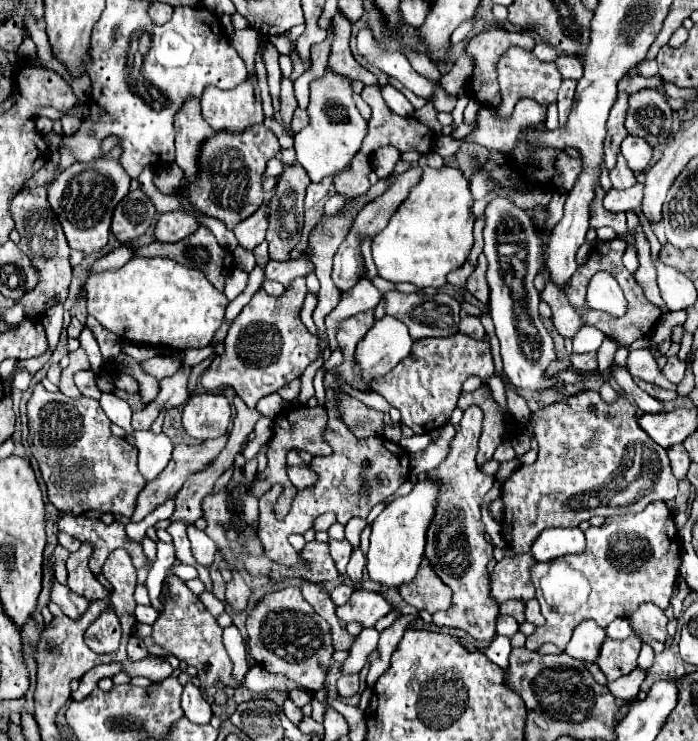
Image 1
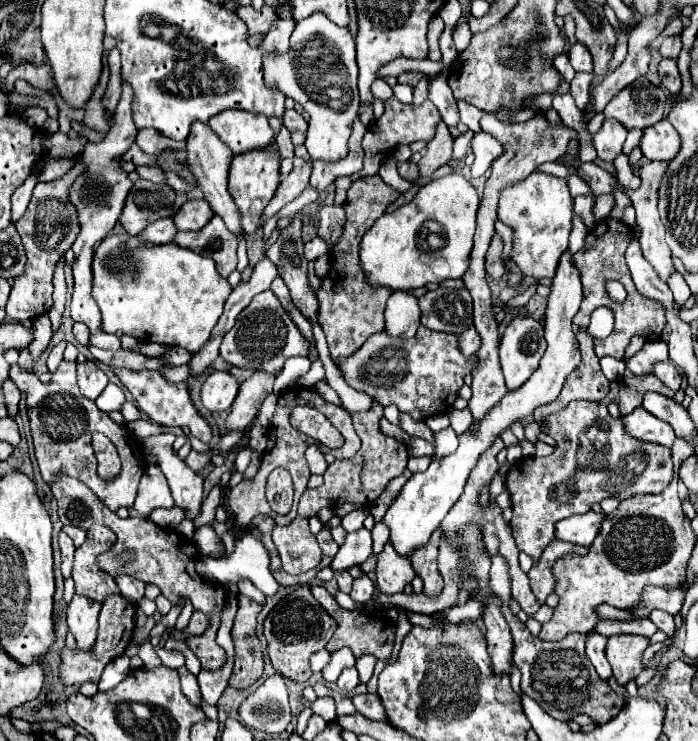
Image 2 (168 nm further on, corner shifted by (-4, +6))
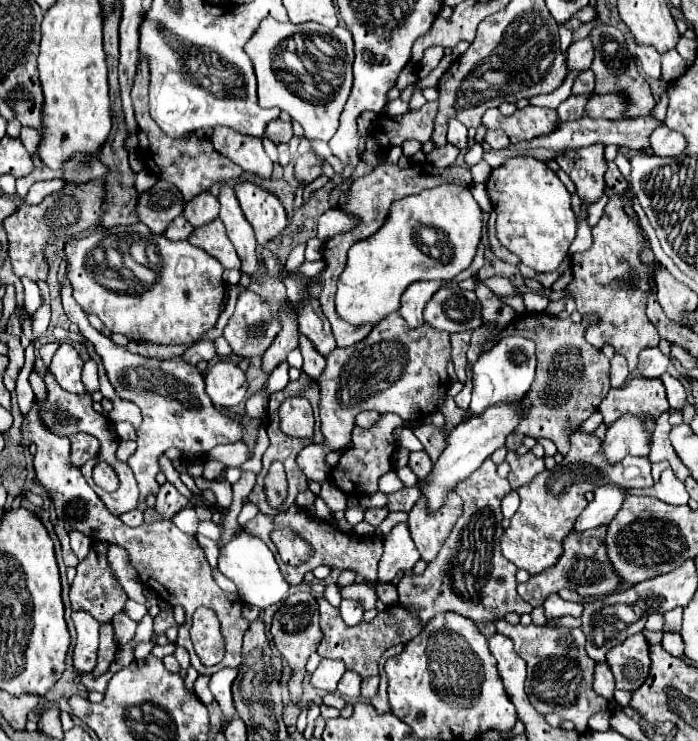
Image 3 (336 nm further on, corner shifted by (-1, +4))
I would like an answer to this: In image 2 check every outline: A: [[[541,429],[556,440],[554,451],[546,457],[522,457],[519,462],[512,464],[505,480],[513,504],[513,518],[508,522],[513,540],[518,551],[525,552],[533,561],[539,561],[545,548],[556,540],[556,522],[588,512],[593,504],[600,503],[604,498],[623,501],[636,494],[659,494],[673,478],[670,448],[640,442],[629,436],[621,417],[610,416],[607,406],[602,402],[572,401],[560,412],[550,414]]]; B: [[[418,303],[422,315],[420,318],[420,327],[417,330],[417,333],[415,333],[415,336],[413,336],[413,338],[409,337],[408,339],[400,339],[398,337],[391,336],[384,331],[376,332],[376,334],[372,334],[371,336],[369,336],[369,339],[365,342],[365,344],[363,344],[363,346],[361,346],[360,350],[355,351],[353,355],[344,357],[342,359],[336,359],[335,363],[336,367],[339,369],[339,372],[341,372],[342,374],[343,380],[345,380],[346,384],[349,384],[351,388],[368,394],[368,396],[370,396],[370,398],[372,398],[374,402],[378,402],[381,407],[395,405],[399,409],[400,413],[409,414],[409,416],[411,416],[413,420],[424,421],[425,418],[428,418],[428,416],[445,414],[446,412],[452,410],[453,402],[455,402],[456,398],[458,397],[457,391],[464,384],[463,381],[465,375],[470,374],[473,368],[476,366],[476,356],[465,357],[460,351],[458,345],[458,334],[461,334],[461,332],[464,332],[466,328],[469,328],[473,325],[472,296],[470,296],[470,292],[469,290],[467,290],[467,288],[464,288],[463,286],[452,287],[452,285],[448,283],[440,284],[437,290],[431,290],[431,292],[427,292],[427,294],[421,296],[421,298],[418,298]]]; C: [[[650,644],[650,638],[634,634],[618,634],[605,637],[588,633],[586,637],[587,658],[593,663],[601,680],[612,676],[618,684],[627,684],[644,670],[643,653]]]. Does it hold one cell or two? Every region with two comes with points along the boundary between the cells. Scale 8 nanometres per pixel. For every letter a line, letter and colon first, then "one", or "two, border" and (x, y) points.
A: one
B: two, border (420, 325), (439, 331), (457, 335)
C: two, border (608, 637), (604, 652), (613, 675)

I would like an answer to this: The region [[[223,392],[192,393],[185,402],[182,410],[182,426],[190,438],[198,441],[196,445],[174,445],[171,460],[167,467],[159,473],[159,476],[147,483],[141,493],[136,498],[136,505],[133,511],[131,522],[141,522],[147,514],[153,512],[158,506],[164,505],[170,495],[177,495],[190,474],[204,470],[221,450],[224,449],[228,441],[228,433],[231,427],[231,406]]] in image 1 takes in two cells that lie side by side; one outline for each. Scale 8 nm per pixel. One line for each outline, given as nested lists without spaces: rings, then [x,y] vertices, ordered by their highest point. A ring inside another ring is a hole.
[[[223,392],[192,393],[182,410],[182,426],[190,438],[205,442],[228,435],[231,406]]]
[[[222,435],[220,438],[200,442],[196,445],[174,445],[171,460],[169,460],[167,467],[159,473],[155,480],[147,483],[137,496],[135,509],[130,517],[130,521],[133,523],[141,522],[147,514],[153,512],[158,506],[164,505],[164,502],[170,498],[170,495],[177,495],[177,492],[181,490],[188,476],[204,470],[205,466],[208,466],[224,449],[227,441],[228,435]]]

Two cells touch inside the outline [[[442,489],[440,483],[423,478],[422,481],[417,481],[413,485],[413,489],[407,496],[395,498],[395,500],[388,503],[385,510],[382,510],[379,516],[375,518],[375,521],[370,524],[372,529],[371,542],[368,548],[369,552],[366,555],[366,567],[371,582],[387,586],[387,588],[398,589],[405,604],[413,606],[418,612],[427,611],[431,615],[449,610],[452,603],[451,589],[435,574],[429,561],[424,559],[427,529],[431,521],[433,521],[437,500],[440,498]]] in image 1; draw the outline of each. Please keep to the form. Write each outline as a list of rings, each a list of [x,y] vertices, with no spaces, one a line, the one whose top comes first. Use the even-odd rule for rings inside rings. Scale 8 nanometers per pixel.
[[[423,478],[413,485],[407,496],[395,498],[388,503],[385,510],[370,524],[371,542],[366,555],[366,567],[371,582],[393,589],[412,582],[424,559],[427,529],[433,521],[442,489],[440,483]]]
[[[427,559],[420,562],[417,575],[412,582],[408,582],[398,589],[401,598],[405,604],[413,606],[418,612],[427,611],[428,614],[436,614],[437,612],[449,610],[452,603],[452,591],[446,586],[441,578],[435,574],[433,567],[429,564]]]

